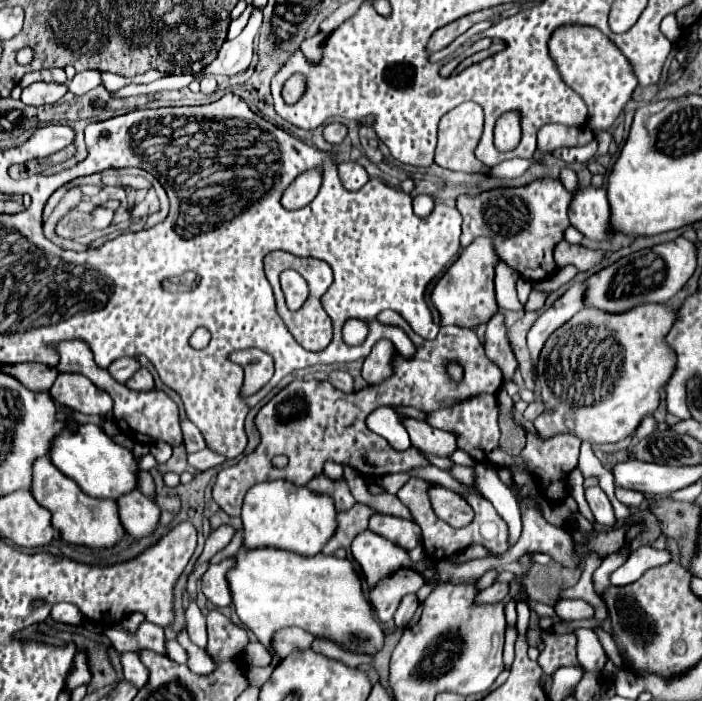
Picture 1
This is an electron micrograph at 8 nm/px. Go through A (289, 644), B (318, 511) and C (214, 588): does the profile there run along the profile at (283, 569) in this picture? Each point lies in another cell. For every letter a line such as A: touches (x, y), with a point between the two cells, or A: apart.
A: touches (285, 628)
B: touches (281, 549)
C: touches (228, 581)

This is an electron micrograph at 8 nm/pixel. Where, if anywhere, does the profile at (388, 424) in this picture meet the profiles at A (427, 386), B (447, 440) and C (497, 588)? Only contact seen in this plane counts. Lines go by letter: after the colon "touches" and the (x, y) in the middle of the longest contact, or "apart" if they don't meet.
A: touches (382, 435)
B: touches (407, 430)
C: apart

